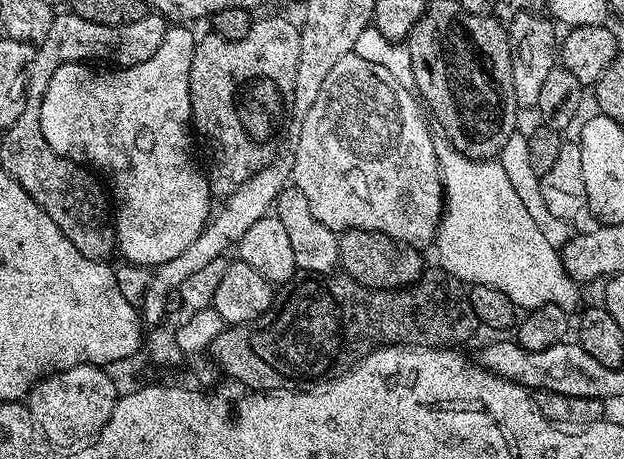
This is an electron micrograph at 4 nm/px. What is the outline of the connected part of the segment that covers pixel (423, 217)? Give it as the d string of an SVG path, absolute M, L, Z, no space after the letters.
M353 54L340 58L340 62L336 62L336 66L332 66L328 78L324 78L324 86L320 86L320 95L316 97L316 102L312 102L312 110L308 110L306 117L297 125L298 145L292 149L294 157L293 187L298 188L303 192L304 197L308 198L312 214L324 226L330 227L337 234L345 232L347 228L379 232L388 238L397 240L399 244L419 250L425 249L425 244L433 245L437 241L438 228L442 225L442 213L444 211L442 175L438 169L438 155L434 149L436 137L430 133L431 125L424 112L424 117L422 117L421 111L423 112L423 109L420 107L415 93L411 89L400 86L400 82L396 82L396 78L392 78L392 74L388 74L388 70L384 70L384 66L376 66L376 62L368 62L365 58Z

